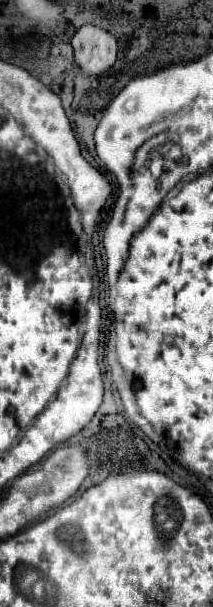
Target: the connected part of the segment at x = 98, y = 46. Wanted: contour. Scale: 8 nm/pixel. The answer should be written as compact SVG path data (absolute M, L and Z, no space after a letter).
M86 24L82 26L74 38L72 38L72 48L74 48L74 60L76 66L84 76L100 76L108 68L114 66L116 54L118 54L118 44L112 34L106 30Z

